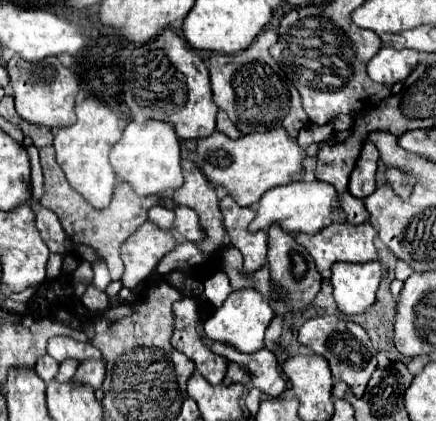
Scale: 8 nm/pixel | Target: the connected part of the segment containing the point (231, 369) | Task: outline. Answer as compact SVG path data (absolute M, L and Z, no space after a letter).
M228 363L228 371L226 371L226 377L224 377L224 381L222 381L224 385L230 385L230 383L242 383L242 385L250 385L250 377L248 377L248 373L244 373L238 365L234 365L234 363Z

